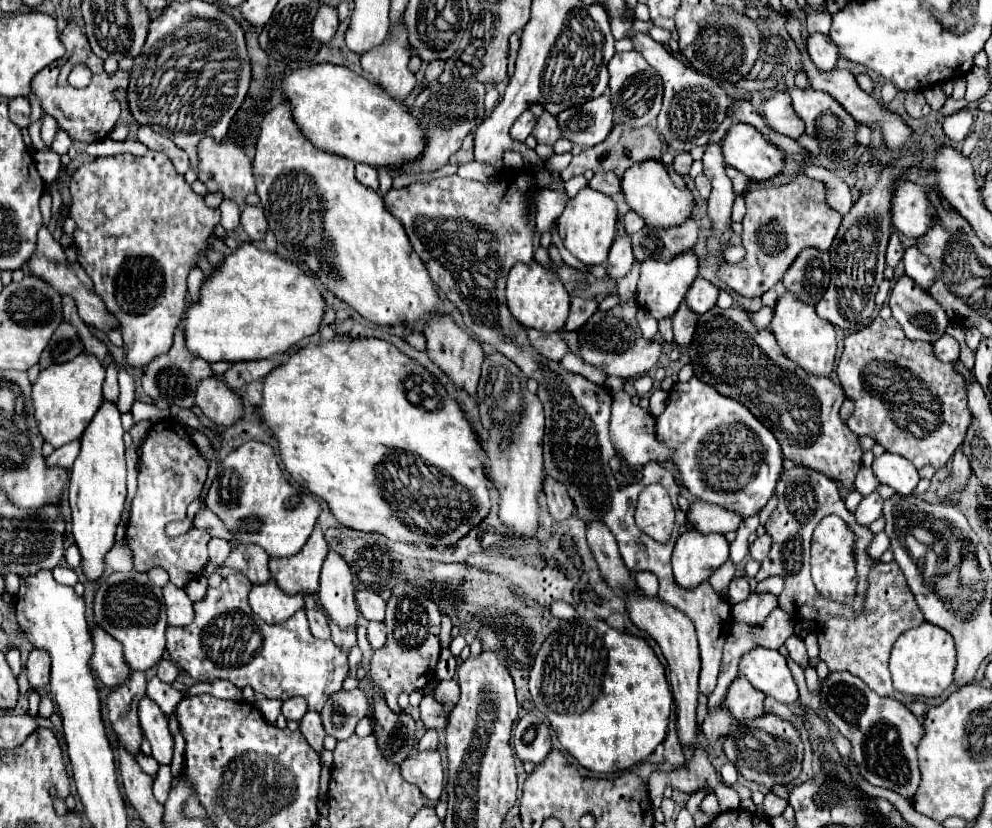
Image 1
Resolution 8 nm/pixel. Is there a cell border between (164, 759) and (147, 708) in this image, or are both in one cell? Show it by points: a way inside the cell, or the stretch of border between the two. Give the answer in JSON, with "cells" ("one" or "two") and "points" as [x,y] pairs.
{"cells":"one","points":[[159,734],[151,727]]}

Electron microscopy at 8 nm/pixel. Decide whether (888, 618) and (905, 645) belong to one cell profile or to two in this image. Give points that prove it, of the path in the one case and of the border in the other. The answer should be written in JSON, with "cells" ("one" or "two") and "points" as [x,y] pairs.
{"cells":"two","points":[[896,691],[893,687],[888,666],[893,645],[899,638],[899,635],[902,635],[907,629],[919,627],[919,625],[925,622]]}

